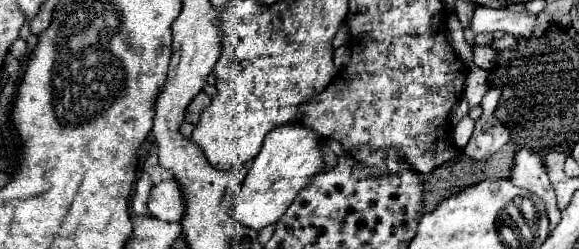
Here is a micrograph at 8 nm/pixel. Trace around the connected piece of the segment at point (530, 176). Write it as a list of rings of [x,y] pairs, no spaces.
[[[518,150],[510,180],[512,180],[512,184],[526,188],[544,200],[548,220],[550,220],[550,230],[554,230],[556,222],[560,222],[560,210],[556,206],[556,194],[554,194],[554,188],[548,180],[542,158],[538,154],[532,154],[530,150]]]

